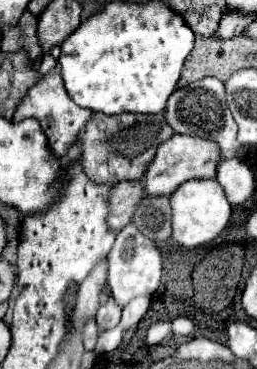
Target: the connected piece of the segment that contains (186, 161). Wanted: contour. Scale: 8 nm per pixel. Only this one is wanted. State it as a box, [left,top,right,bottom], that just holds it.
[145,135,219,195]

